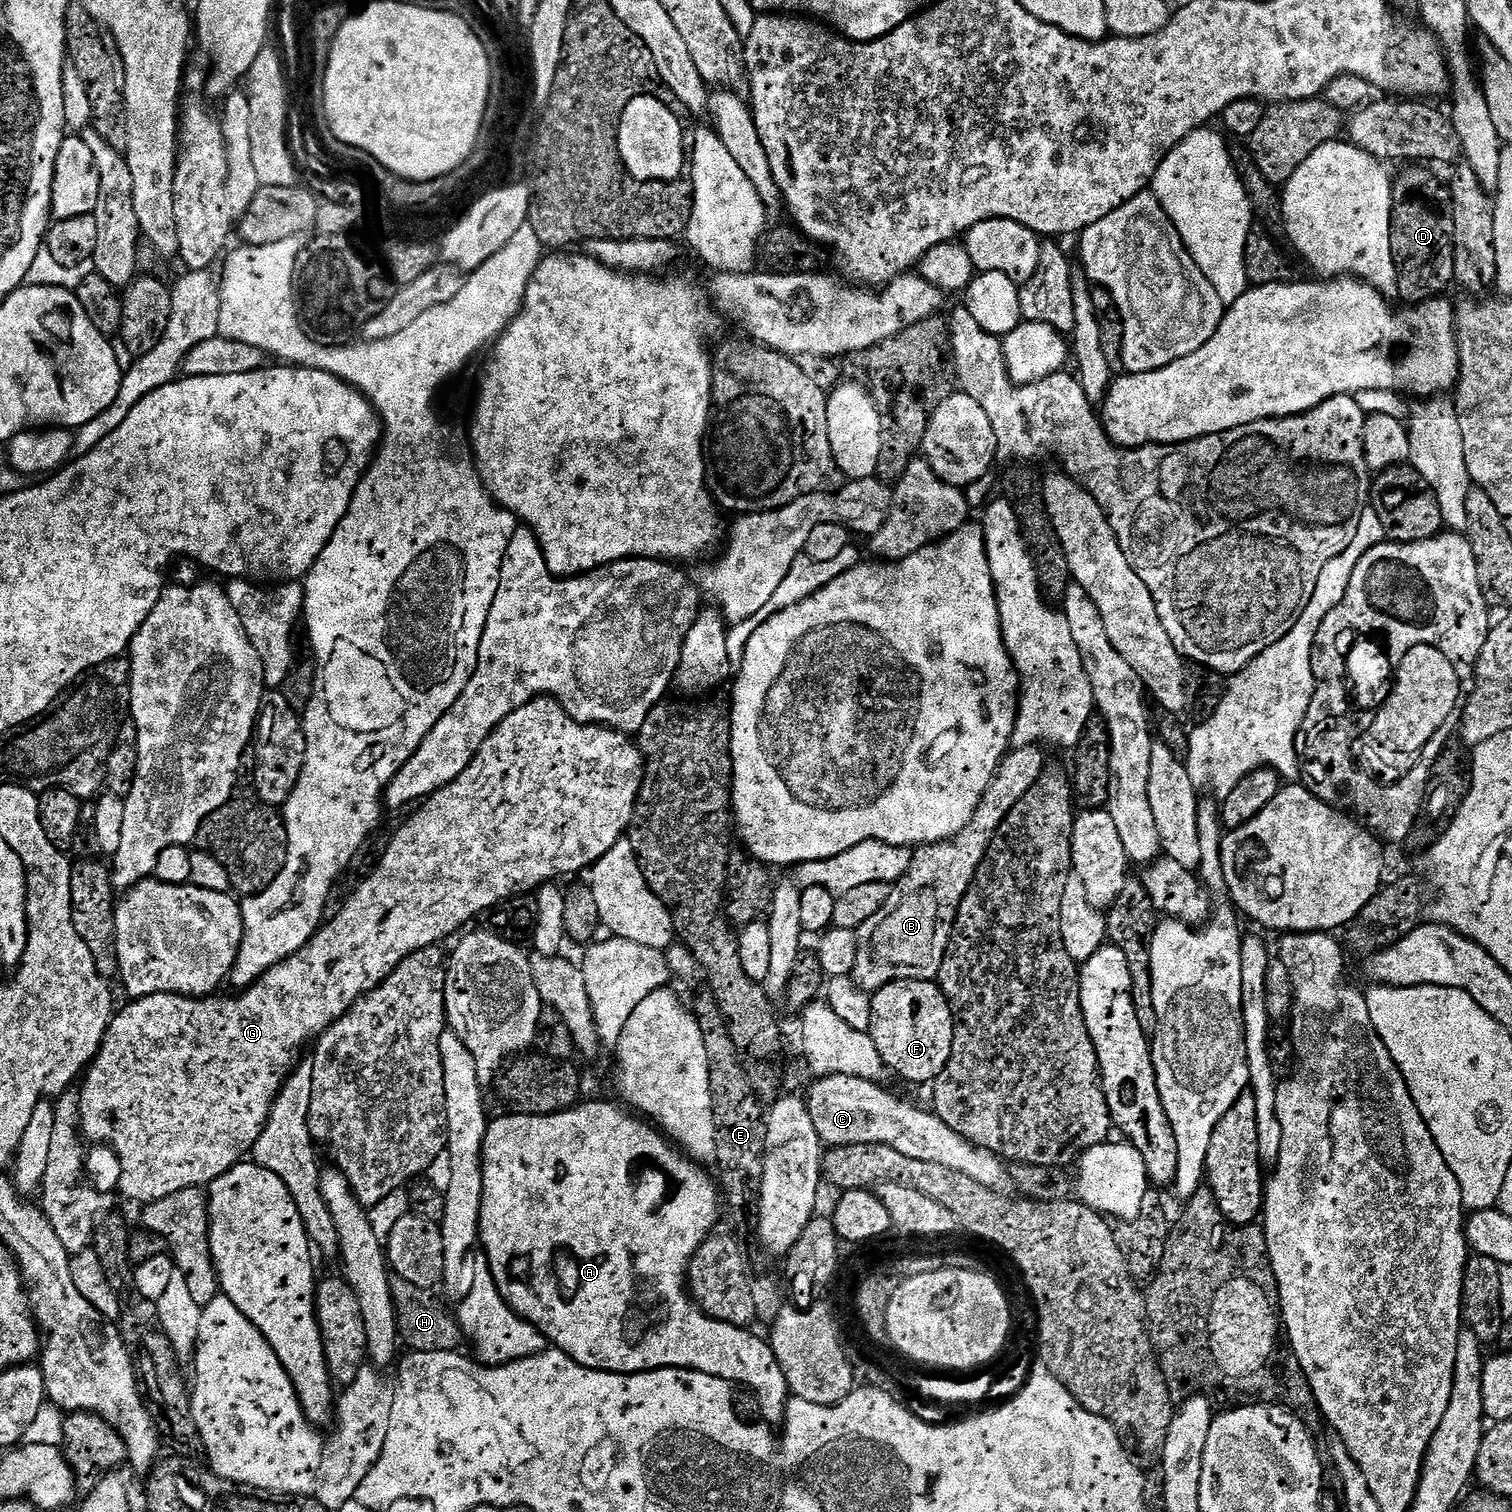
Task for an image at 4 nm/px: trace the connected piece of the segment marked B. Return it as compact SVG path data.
M1013 747L1000 764L996 777L986 790L974 818L965 826L957 836L951 840L941 840L939 844L925 844L915 849L910 866L901 880L892 885L890 898L886 898L886 906L874 914L874 918L866 918L861 928L855 929L856 934L856 961L850 976L857 988L868 994L875 994L882 986L897 980L897 974L911 974L917 980L935 981L940 974L940 967L944 955L948 953L948 943L952 941L952 927L956 921L956 912L960 909L962 898L968 893L968 888L980 869L980 863L988 852L990 842L1002 826L1006 814L1018 806L1018 802L1038 782L1038 778L1046 771L1044 756L1039 747L1030 748Z

